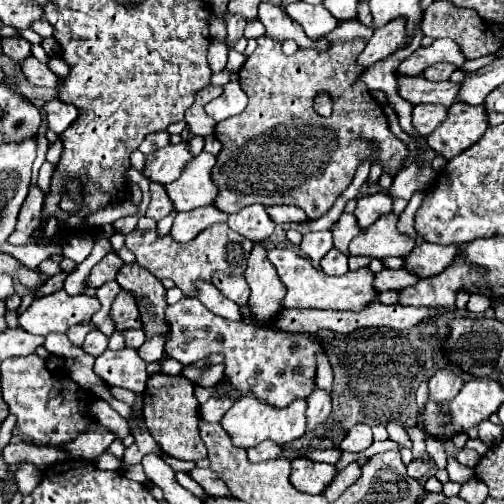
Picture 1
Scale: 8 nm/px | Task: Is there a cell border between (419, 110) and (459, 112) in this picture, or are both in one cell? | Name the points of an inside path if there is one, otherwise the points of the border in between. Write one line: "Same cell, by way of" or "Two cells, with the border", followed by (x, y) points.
Two cells, with the border (427, 137), (441, 124), (444, 124), (448, 108)

